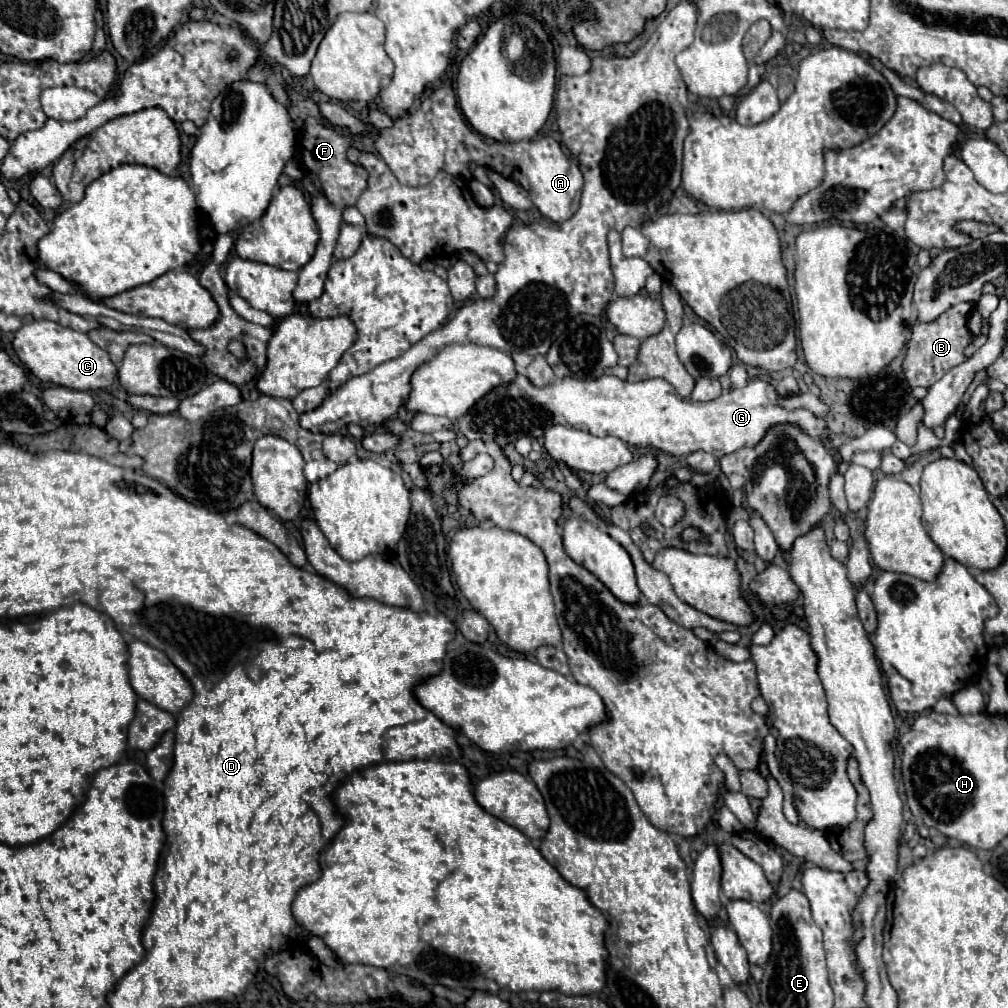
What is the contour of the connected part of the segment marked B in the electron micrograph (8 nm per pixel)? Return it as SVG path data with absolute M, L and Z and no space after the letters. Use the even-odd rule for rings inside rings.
M961 302L955 308L946 310L945 314L941 314L935 322L929 322L929 324L915 322L913 324L911 340L907 344L907 356L903 360L903 370L905 370L905 376L911 388L915 386L929 388L937 380L941 380L943 374L949 372L953 366L959 366L965 362L963 350L971 342L971 332L967 328L967 314L971 312L971 308L973 306L969 302Z

